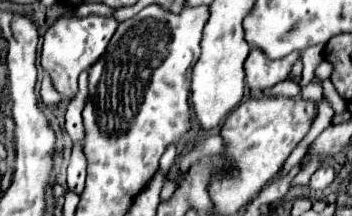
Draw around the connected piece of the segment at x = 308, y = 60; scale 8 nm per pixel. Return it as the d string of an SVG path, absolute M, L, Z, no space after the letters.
M316 45L307 48L302 53L303 71L299 85L303 88L311 82L314 77L314 71L319 63L324 59L324 46Z

